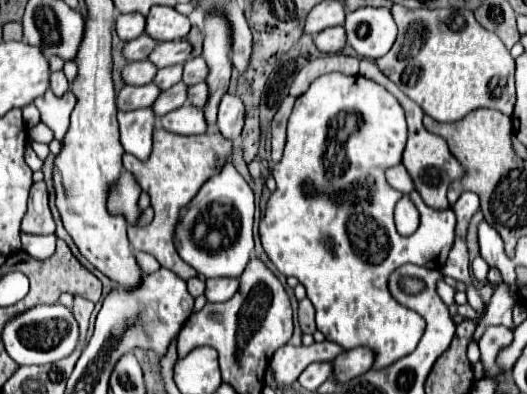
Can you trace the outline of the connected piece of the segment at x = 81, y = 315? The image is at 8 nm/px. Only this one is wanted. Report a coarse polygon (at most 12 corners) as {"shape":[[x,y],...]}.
{"shape":[[74,297],[72,313],[80,325],[80,345],[86,339],[94,303]]}

